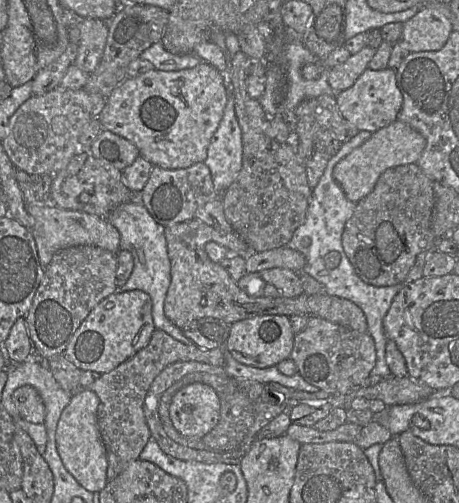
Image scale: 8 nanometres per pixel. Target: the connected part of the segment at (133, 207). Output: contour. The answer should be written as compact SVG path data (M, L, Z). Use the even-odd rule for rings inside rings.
M136 196L136 199L134 200L118 206L107 216L106 219L117 229L120 234L120 250L129 251L132 254L134 260L133 271L129 279L118 290L141 290L147 293L152 300L152 316L155 328L166 332L167 334L171 335L173 338L184 344L194 344L186 336L184 336L182 329L173 324L164 313L164 300L171 281L171 265L167 252L165 227L158 224L154 220L146 207L139 201L138 196Z

